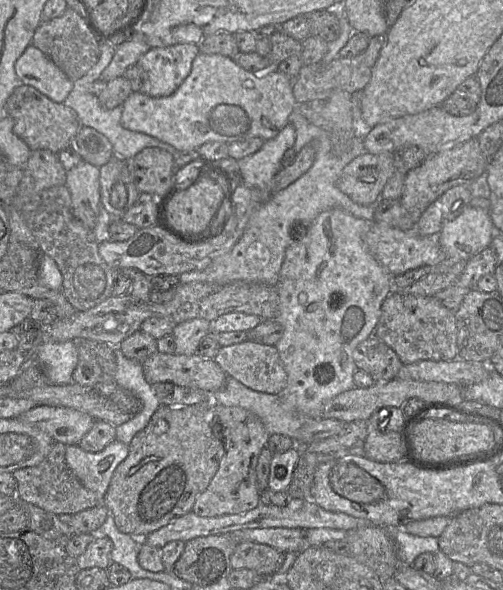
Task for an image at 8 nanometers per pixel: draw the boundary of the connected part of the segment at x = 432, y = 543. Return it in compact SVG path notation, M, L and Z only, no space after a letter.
M404 529L388 530L395 541L398 556L402 567L413 565L414 560L424 552L435 553L439 551L438 538L420 537L406 532Z

